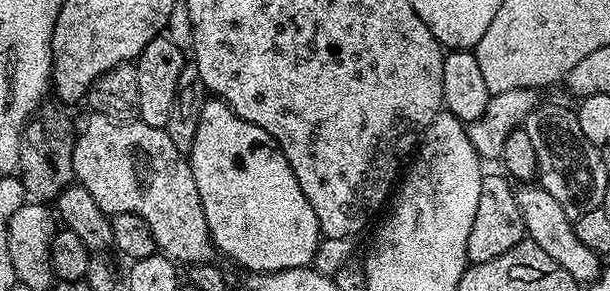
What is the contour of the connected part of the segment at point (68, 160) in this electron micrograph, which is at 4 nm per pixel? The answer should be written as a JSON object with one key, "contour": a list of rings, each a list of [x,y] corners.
{"contour":[[[48,104],[38,106],[29,121],[25,123],[19,144],[17,170],[21,183],[26,195],[42,204],[52,203],[68,186],[74,185],[75,182],[73,173],[75,122],[73,126],[68,112],[60,110],[60,108],[65,108],[57,106],[48,106]]]}

